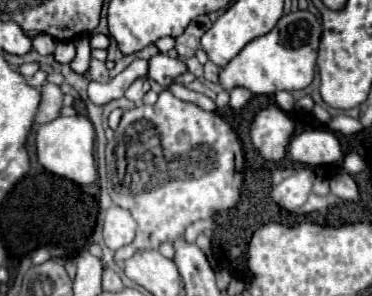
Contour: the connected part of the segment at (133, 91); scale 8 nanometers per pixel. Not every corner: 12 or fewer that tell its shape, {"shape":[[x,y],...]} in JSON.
{"shape":[[134,80],[126,90],[126,98],[134,104],[142,104],[144,98],[142,82]]}

